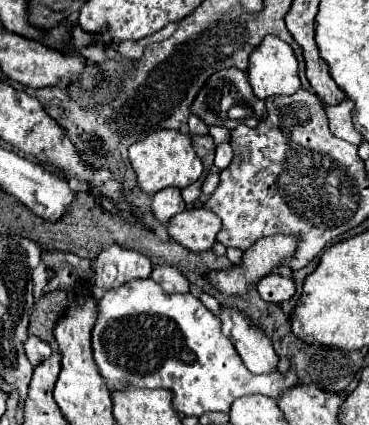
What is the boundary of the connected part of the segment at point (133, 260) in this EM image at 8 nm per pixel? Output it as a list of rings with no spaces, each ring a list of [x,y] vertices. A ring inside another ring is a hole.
[[[108,247],[96,259],[94,283],[104,291],[118,289],[132,279],[146,279],[150,271],[152,263],[146,255],[124,247]]]

